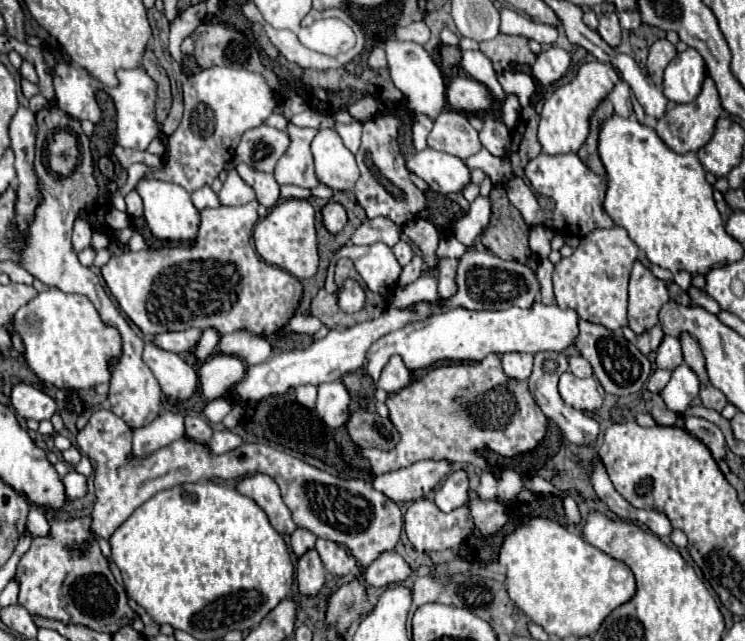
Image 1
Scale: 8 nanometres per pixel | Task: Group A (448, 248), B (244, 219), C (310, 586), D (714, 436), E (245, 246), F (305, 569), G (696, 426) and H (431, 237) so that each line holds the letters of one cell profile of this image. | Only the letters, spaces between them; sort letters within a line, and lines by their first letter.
A
B E
C F
D G
H

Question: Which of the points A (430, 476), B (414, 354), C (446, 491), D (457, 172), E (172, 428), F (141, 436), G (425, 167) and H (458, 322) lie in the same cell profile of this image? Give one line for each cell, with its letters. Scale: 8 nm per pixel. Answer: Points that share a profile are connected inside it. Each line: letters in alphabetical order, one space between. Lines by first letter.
A
B H
C
D G
E F

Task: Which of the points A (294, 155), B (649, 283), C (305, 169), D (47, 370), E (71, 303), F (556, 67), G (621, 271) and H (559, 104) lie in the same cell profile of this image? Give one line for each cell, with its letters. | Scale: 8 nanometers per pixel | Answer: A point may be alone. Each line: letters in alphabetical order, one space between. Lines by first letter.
A C
B
D E
F
G
H

